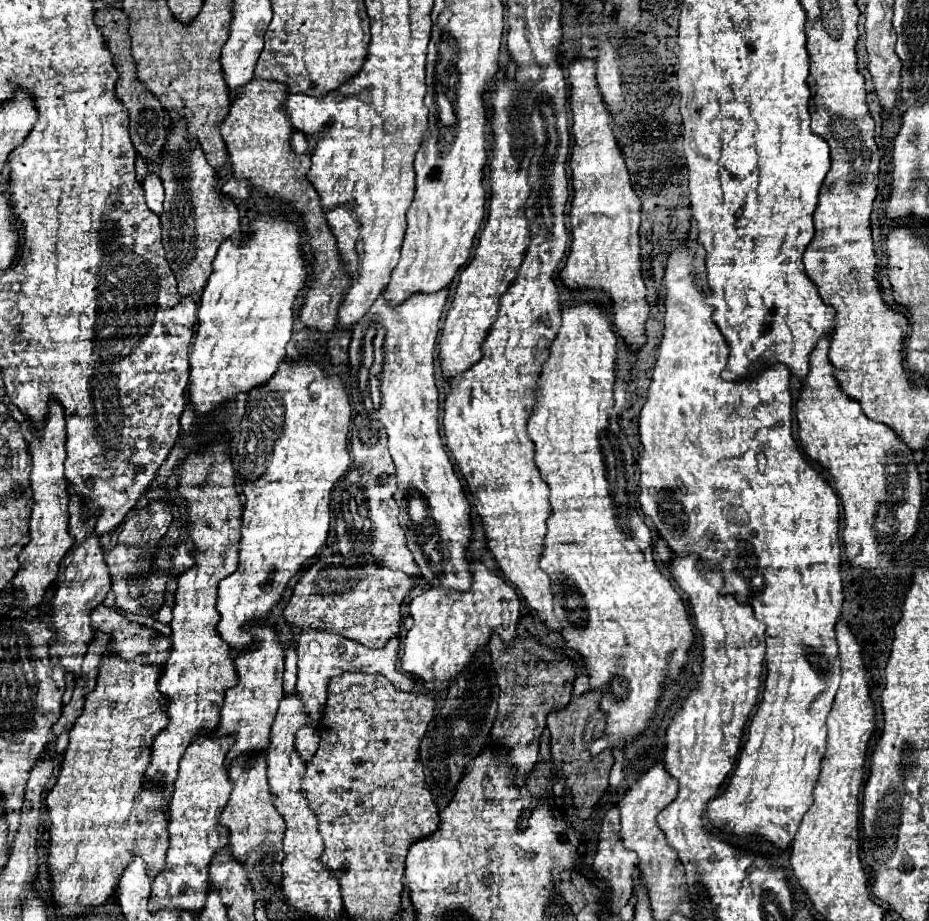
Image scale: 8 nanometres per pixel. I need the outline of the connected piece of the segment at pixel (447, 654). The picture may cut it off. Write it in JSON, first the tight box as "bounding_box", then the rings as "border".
{"bounding_box":[400,559,520,693],"border":[[[470,559],[470,573],[472,585],[468,591],[446,591],[444,587],[432,585],[430,591],[410,601],[414,625],[402,641],[404,655],[400,659],[400,669],[420,677],[430,693],[444,691],[452,677],[470,663],[472,655],[488,643],[492,631],[498,631],[502,641],[510,641],[516,631],[516,621],[520,617],[516,589],[476,559]]]}

